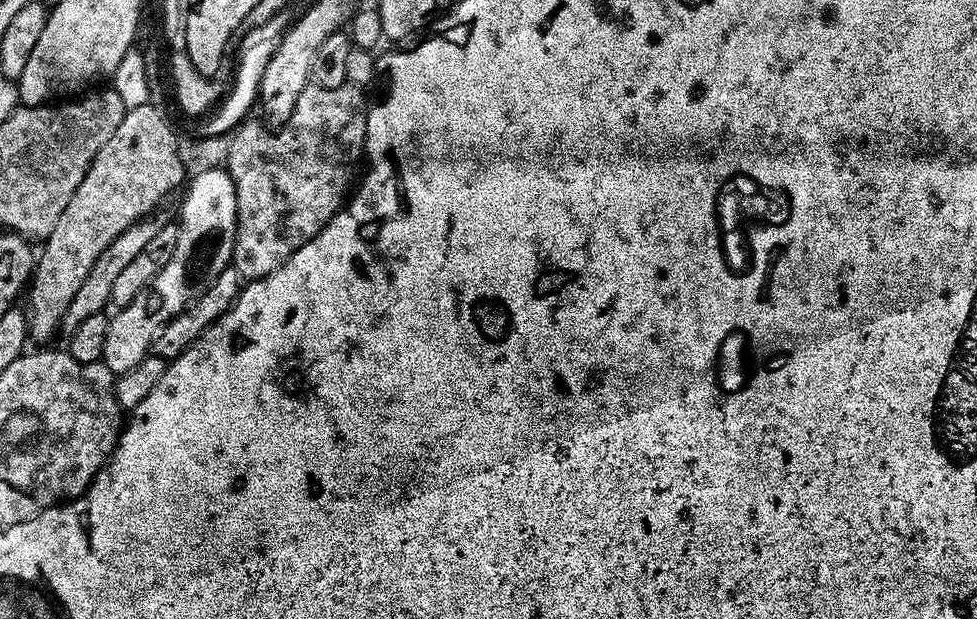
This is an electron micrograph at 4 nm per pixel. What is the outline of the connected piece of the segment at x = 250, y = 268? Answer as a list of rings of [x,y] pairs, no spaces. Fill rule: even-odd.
[[[349,83],[337,88],[323,88],[317,84],[312,84],[304,88],[302,94],[298,94],[298,102],[294,102],[294,114],[290,114],[290,118],[275,134],[265,130],[263,127],[260,129],[256,124],[249,124],[249,122],[240,124],[231,133],[230,139],[232,138],[232,141],[228,144],[228,164],[226,163],[226,171],[230,174],[230,178],[234,182],[234,190],[236,191],[236,237],[234,238],[234,250],[232,251],[232,263],[230,267],[238,270],[241,281],[257,280],[266,274],[274,274],[274,270],[278,270],[278,266],[282,266],[282,262],[286,262],[286,258],[290,258],[290,254],[294,254],[294,250],[298,250],[303,244],[310,242],[310,238],[318,235],[328,225],[330,218],[334,218],[337,212],[344,207],[350,193],[353,191],[354,181],[357,179],[356,163],[359,160],[361,163],[364,139],[366,138],[368,104],[360,92],[363,91],[357,85]]]

